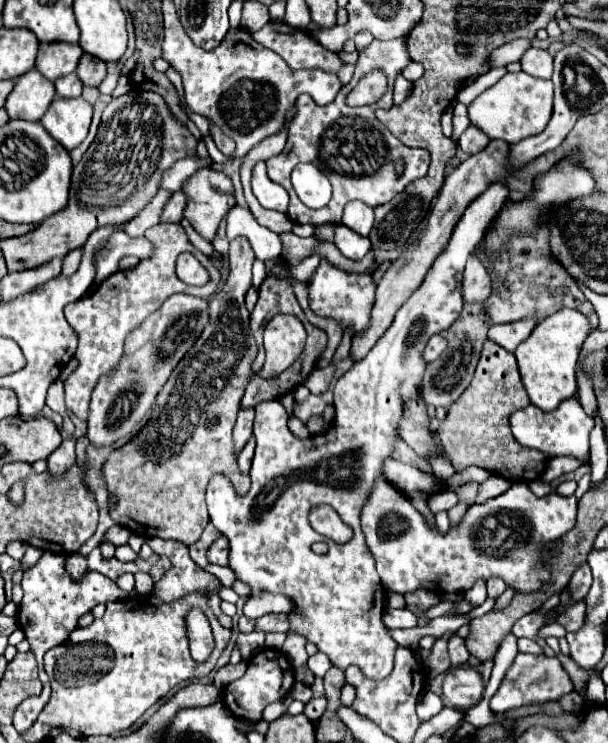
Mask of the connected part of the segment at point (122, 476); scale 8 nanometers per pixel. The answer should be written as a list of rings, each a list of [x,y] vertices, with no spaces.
[[[236,237],[230,243],[230,275],[224,281],[224,287],[210,299],[210,323],[206,325],[196,345],[176,365],[164,389],[158,393],[152,417],[146,427],[128,445],[112,451],[104,463],[108,491],[118,499],[118,505],[110,509],[110,515],[118,525],[132,529],[136,535],[178,539],[184,545],[190,545],[200,539],[204,527],[208,525],[210,517],[206,507],[206,489],[214,475],[228,477],[238,495],[246,495],[250,489],[250,477],[240,475],[236,469],[236,453],[232,451],[232,427],[240,409],[240,397],[244,395],[244,389],[254,375],[252,363],[258,355],[258,347],[248,325],[248,309],[244,305],[244,295],[252,285],[250,281],[254,259],[254,251],[246,237]]]

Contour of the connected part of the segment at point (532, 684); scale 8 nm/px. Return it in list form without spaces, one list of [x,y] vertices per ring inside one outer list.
[[[518,653],[516,661],[508,669],[504,681],[500,683],[496,695],[490,699],[490,709],[494,713],[504,713],[508,709],[516,709],[516,707],[532,705],[532,703],[556,701],[562,695],[570,693],[572,689],[574,689],[574,685],[570,685],[570,677],[566,675],[566,671],[562,669],[562,665],[556,657],[550,659],[546,655],[522,655],[522,653]]]

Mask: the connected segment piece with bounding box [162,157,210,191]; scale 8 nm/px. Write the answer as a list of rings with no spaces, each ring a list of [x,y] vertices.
[[[210,157],[196,161],[196,159],[180,159],[176,161],[176,165],[172,165],[168,169],[168,173],[164,173],[164,181],[162,181],[162,189],[168,191],[178,191],[182,181],[188,179],[200,165],[210,165]]]

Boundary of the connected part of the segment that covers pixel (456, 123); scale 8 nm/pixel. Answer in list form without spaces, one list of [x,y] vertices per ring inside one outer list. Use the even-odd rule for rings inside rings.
[[[456,105],[454,107],[454,117],[452,117],[452,141],[458,141],[458,137],[470,127],[470,121],[468,121],[468,113],[466,113],[466,107],[464,105]]]

